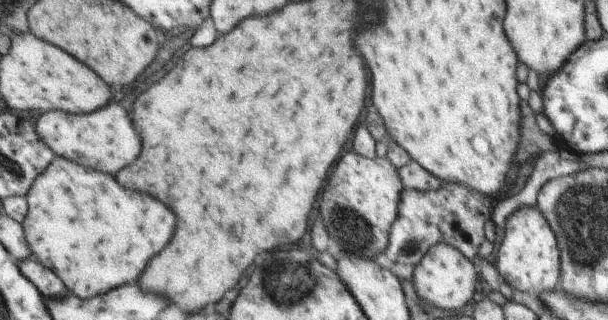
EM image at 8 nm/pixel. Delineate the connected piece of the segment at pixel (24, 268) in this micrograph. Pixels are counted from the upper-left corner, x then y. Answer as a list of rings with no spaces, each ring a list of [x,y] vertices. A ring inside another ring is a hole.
[[[30,257],[19,262],[18,265],[24,277],[36,285],[38,292],[43,297],[48,297],[48,299],[62,299],[64,295],[68,297],[70,291],[66,291],[64,283],[37,259]]]

